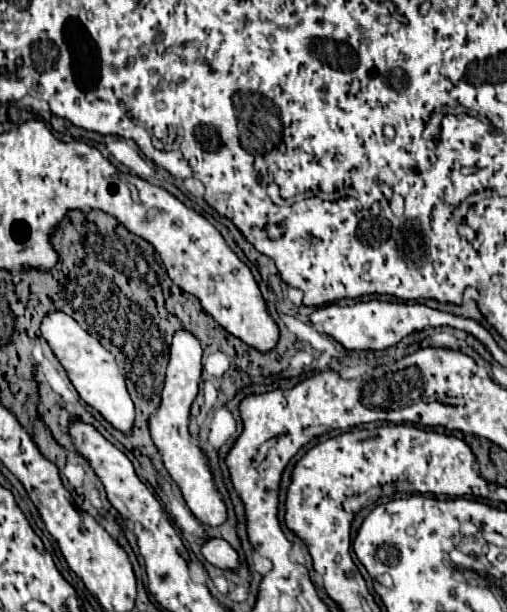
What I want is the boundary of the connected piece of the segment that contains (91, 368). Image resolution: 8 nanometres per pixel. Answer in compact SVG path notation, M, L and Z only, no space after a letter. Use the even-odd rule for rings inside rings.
M53 310L47 312L41 320L41 334L51 346L53 354L65 368L71 384L79 392L81 400L85 400L89 406L93 406L109 424L113 424L117 430L127 432L133 426L135 420L135 408L129 398L129 392L125 388L125 378L119 372L119 366L109 350L105 350L89 332L85 332L71 316L65 312Z

